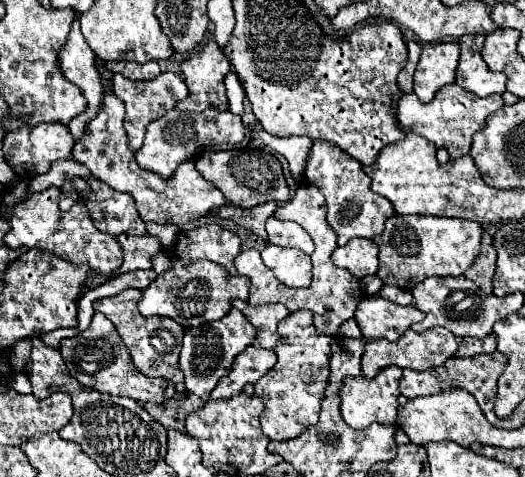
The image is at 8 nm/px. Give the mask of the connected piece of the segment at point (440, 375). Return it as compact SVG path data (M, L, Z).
M499 351L481 353L475 357L463 357L463 359L453 357L447 363L443 363L441 367L435 367L433 371L425 371L425 373L419 373L413 369L403 369L399 391L407 399L413 399L413 397L421 397L421 395L439 395L441 391L449 391L453 387L467 389L477 399L477 403L481 405L489 423L493 423L493 419L495 419L493 407L495 407L495 399L497 399L497 385L493 385L493 379L497 379L505 367L507 367L507 359Z

